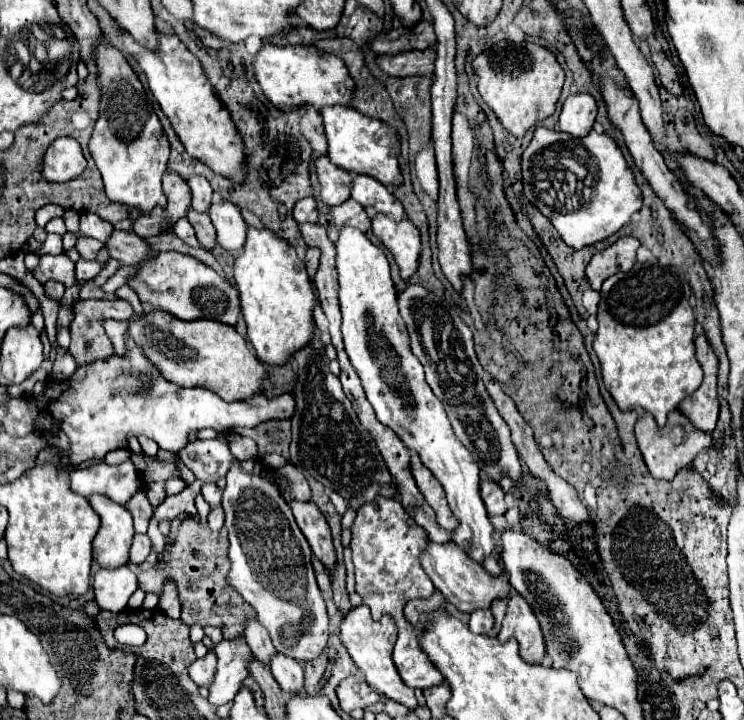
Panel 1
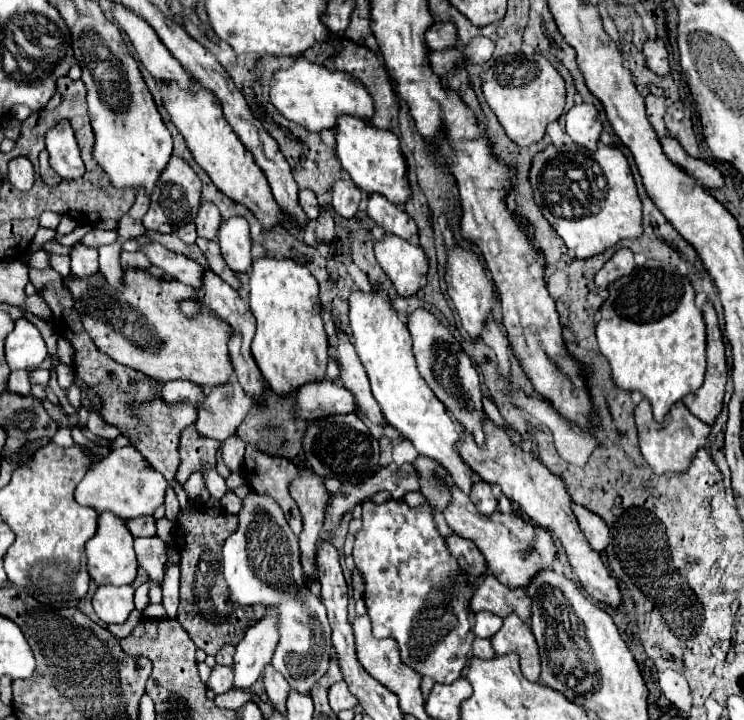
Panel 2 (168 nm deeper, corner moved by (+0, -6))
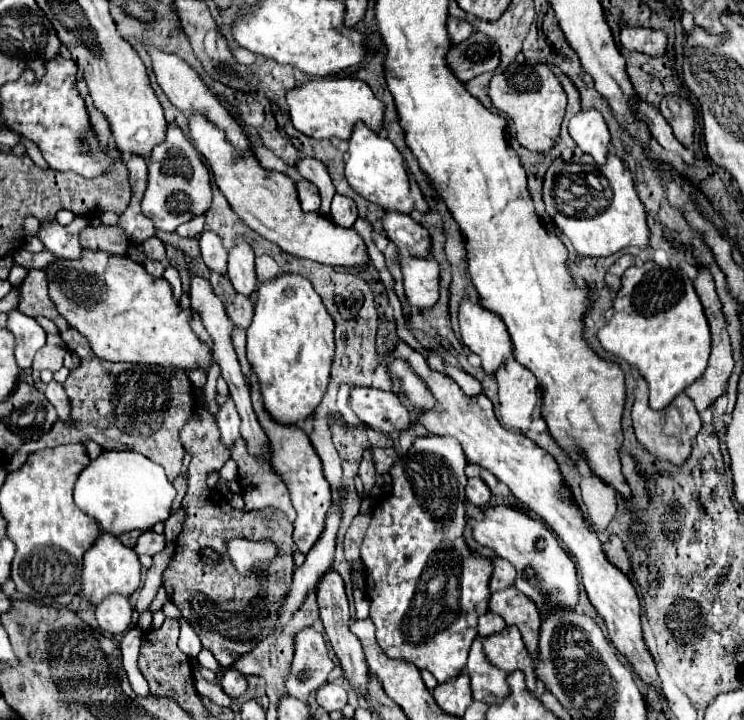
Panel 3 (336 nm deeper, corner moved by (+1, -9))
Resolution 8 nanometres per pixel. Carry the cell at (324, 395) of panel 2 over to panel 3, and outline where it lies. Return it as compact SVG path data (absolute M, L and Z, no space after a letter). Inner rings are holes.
M373 387L353 389L349 405L365 425L377 431L401 433L413 427L411 413L391 391L381 391Z

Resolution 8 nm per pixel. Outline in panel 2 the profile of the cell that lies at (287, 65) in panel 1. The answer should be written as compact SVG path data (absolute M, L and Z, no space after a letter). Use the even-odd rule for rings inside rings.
M298 56L290 68L280 68L274 72L270 80L270 100L288 120L304 126L310 132L334 128L340 114L358 118L370 118L374 114L372 98L358 78L340 70L328 70L326 66L314 64L304 56Z

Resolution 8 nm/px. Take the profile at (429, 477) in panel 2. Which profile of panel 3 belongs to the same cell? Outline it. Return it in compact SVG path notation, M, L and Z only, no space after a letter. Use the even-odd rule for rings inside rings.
M419 437L411 449L391 467L391 493L371 513L371 525L361 545L367 579L365 591L371 599L371 619L377 627L377 643L385 655L427 669L439 683L459 675L467 653L477 637L477 619L489 609L489 573L493 561L475 555L463 537L465 529L465 453L453 437Z

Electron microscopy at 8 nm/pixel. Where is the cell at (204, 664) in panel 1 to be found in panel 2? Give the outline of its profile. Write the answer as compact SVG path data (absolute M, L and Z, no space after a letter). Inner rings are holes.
M216 664L212 670L210 670L210 678L206 682L206 688L212 690L214 694L220 694L220 692L228 692L232 688L232 668L230 666L220 666Z

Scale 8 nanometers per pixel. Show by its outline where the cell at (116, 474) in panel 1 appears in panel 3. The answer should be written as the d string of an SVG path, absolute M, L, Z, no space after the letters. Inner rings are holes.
M103 451L91 461L75 483L75 505L99 523L103 533L121 533L139 529L149 531L155 523L171 515L171 505L177 491L169 483L161 465L149 461L137 451Z

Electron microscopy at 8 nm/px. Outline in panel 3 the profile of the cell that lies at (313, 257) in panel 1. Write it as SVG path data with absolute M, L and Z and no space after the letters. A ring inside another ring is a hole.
M301 159L297 161L297 171L301 173L301 177L309 179L311 183L315 183L319 187L319 195L321 195L321 213L329 215L329 205L331 199L335 195L335 185L327 173L327 167L323 165L323 161L317 159Z

